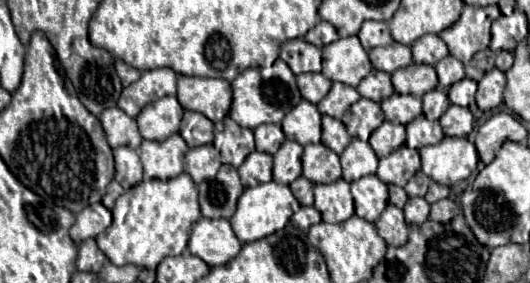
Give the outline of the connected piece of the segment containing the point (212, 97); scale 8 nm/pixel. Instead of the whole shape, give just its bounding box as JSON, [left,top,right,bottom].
[176,76,232,122]

